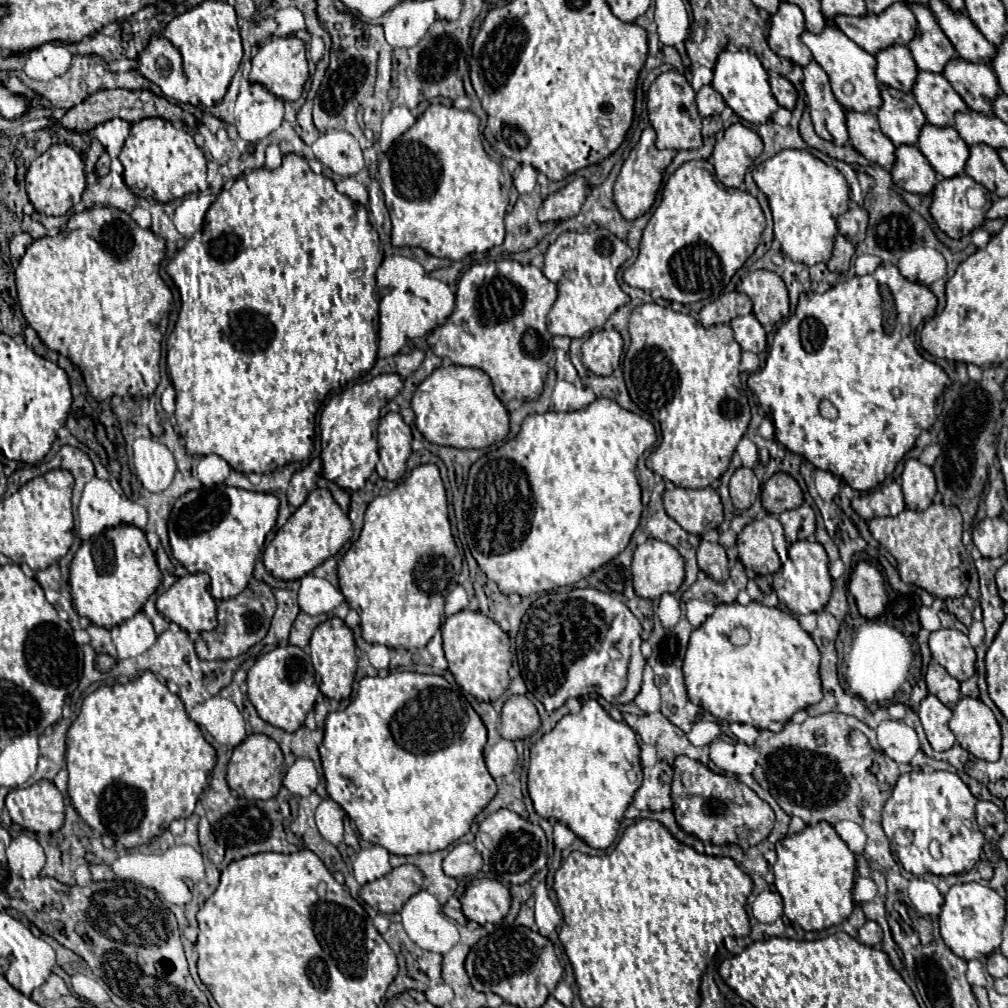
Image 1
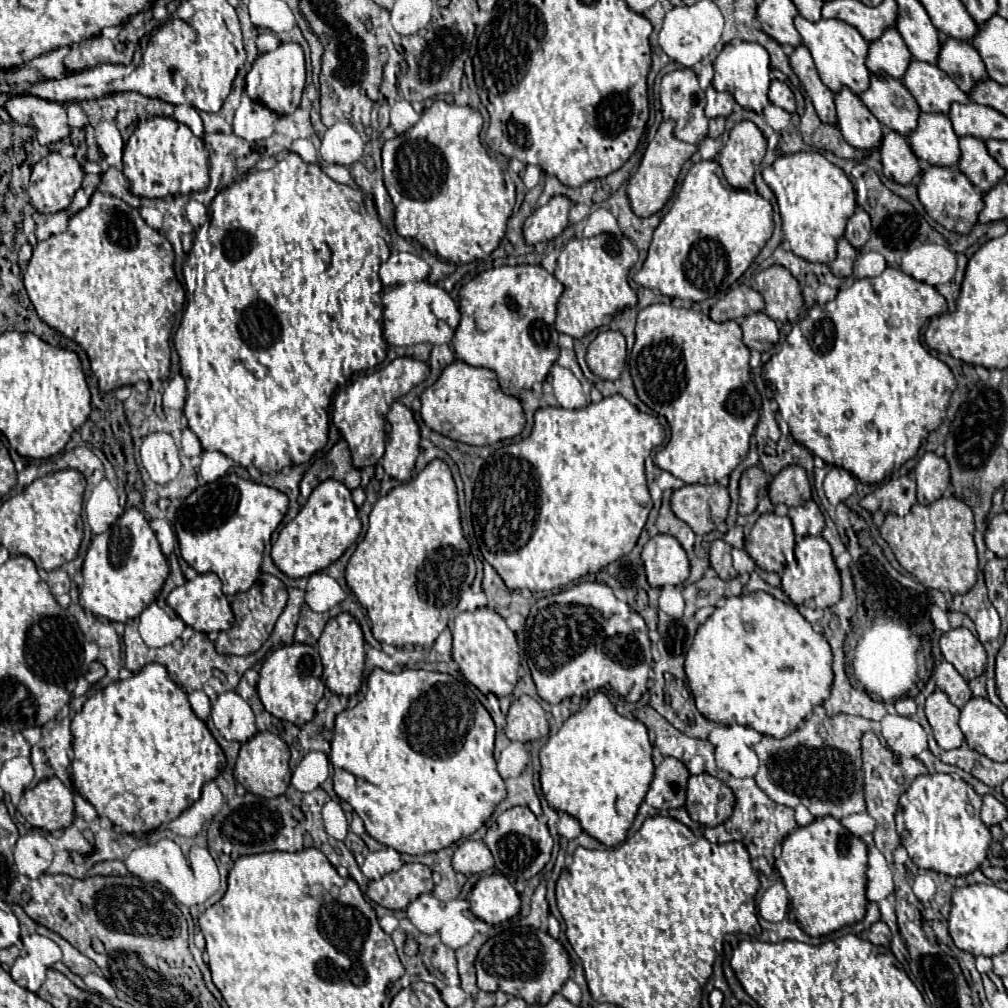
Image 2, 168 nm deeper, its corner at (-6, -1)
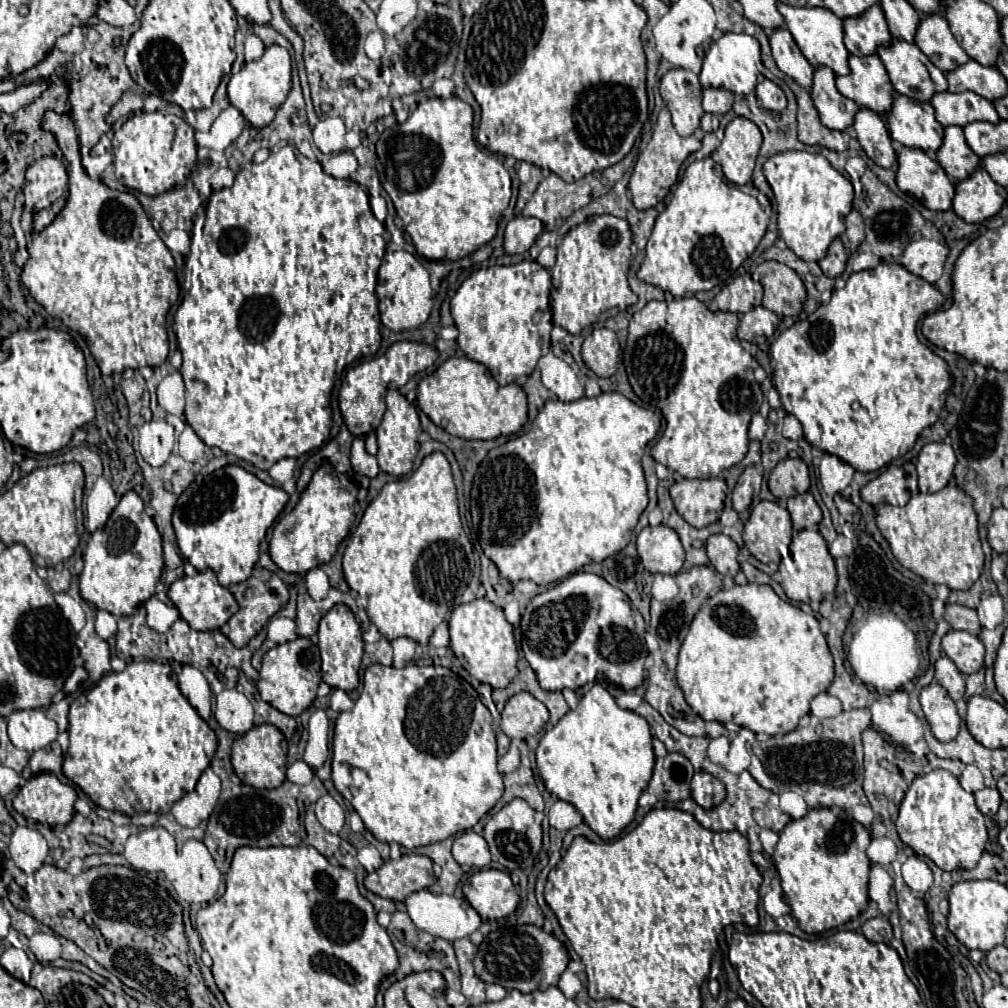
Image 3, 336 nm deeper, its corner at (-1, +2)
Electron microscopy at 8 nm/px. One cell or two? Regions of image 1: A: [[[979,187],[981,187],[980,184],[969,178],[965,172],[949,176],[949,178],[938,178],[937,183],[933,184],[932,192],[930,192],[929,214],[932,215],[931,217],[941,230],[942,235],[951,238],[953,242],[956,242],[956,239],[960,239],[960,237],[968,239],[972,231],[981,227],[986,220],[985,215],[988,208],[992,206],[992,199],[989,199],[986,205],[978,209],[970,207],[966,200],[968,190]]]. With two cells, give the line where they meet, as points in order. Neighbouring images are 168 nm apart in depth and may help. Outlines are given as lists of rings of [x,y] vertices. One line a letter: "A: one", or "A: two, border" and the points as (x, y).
A: one

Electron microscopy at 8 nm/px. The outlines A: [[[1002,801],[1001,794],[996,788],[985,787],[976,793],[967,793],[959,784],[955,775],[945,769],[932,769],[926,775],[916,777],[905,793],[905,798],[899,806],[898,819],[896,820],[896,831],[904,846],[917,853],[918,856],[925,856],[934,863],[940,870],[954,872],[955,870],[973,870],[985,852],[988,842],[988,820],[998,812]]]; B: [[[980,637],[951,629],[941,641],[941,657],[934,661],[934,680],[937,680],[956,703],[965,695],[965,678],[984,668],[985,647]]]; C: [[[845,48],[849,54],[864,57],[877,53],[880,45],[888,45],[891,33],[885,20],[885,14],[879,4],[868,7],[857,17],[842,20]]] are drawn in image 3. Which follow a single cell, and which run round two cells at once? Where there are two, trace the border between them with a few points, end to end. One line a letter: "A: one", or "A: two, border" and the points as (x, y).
A: two, border (974, 794), (976, 807), (988, 819)
B: two, border (943, 652), (954, 664), (966, 675)
C: one

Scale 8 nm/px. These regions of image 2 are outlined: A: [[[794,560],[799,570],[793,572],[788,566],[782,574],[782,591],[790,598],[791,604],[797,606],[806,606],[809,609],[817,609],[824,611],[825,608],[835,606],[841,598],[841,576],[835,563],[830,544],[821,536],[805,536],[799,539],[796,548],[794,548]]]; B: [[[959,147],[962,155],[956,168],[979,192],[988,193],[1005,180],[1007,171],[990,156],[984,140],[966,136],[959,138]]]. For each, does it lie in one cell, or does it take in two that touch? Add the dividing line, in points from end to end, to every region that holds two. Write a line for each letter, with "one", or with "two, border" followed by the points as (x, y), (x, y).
A: one
B: one

